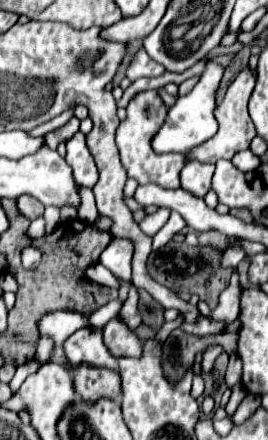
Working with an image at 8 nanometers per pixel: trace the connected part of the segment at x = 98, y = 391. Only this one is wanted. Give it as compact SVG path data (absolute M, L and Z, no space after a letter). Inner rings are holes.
M75 364L71 368L71 376L73 390L87 402L93 402L97 398L115 400L121 394L121 378L115 370L101 370L97 366Z

